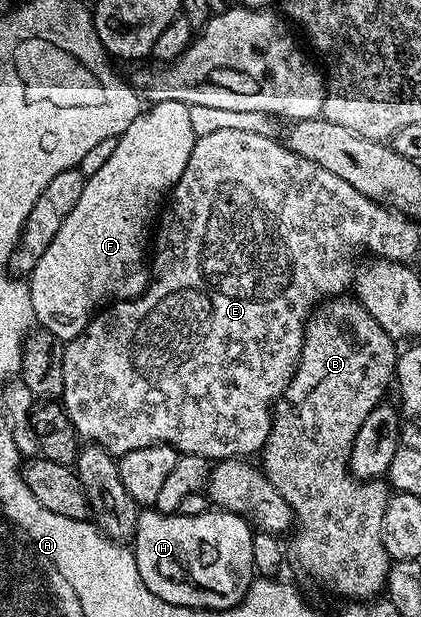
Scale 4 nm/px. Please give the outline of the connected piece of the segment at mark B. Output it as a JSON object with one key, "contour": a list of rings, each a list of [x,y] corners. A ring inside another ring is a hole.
{"contour":[[[340,295],[320,304],[307,319],[299,362],[286,391],[275,402],[271,430],[261,450],[263,474],[289,503],[297,526],[290,534],[290,563],[292,561],[305,576],[312,577],[317,584],[324,585],[342,599],[378,598],[386,590],[391,570],[392,557],[383,542],[388,482],[383,479],[360,481],[349,466],[351,448],[357,431],[361,431],[361,423],[365,423],[365,415],[386,398],[383,396],[387,388],[392,388],[397,360],[395,345],[396,338],[388,335],[385,327],[381,327],[354,296]]]}

